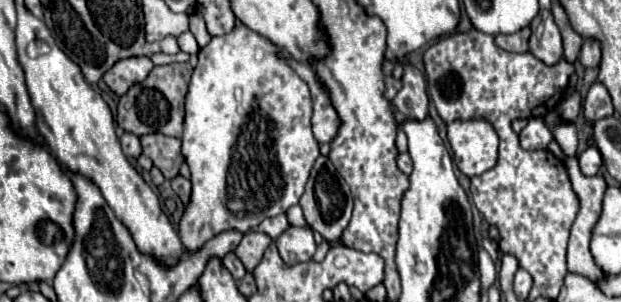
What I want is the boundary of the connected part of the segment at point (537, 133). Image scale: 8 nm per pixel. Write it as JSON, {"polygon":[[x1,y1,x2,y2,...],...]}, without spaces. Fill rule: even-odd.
{"polygon":[[531,118,529,124,521,130,519,140,525,150,545,150,553,140,553,132,541,118]]}

